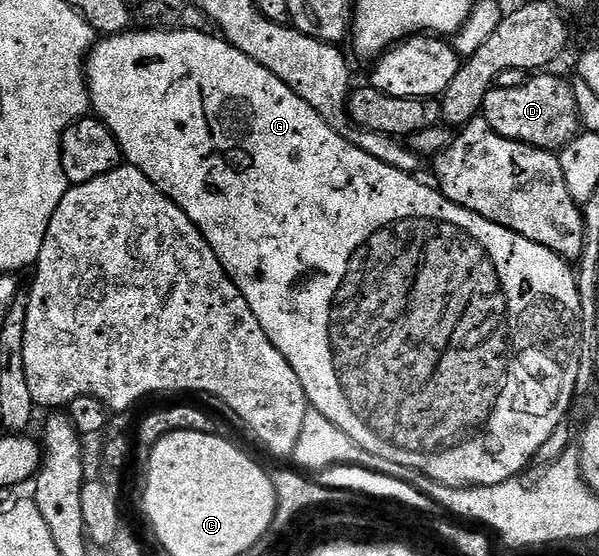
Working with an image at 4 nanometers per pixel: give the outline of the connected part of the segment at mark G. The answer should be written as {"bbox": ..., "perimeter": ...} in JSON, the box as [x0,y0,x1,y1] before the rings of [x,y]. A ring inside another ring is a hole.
{"bbox":[86,29,583,486],"perimeter":[[[129,29],[123,34],[109,34],[101,37],[89,50],[86,77],[88,80],[88,101],[91,109],[94,111],[95,117],[104,122],[106,128],[110,128],[110,132],[114,132],[120,145],[123,161],[127,165],[138,168],[138,172],[145,174],[164,195],[177,202],[182,208],[182,212],[186,212],[186,216],[190,216],[190,220],[198,228],[198,232],[202,232],[206,244],[210,244],[214,256],[218,256],[218,264],[222,264],[222,268],[228,273],[228,279],[240,289],[246,304],[250,304],[250,312],[254,312],[254,316],[258,316],[258,324],[262,324],[262,332],[266,332],[266,336],[270,336],[270,344],[274,344],[274,348],[278,348],[278,352],[282,352],[282,356],[286,356],[290,368],[294,368],[294,372],[308,397],[309,407],[322,412],[322,416],[326,416],[326,420],[330,420],[330,424],[342,428],[342,432],[346,432],[346,436],[350,436],[350,440],[354,440],[354,444],[366,448],[366,452],[370,452],[374,456],[382,456],[382,460],[390,460],[390,464],[402,464],[406,468],[422,472],[432,481],[441,482],[444,486],[497,486],[503,482],[511,482],[520,476],[520,473],[527,468],[528,461],[530,464],[542,444],[550,439],[550,434],[568,418],[566,417],[568,409],[571,408],[572,398],[574,399],[576,394],[575,381],[578,377],[583,328],[580,323],[580,297],[578,296],[578,288],[574,284],[573,271],[566,268],[565,263],[558,260],[557,255],[553,254],[550,248],[533,246],[530,240],[526,240],[526,236],[518,236],[514,232],[446,200],[439,189],[433,188],[431,185],[428,187],[426,183],[419,182],[419,177],[404,174],[398,168],[390,168],[386,164],[382,164],[382,160],[374,160],[374,156],[362,152],[362,148],[350,144],[342,135],[334,132],[334,128],[330,128],[330,124],[326,124],[326,120],[322,120],[322,116],[318,116],[318,112],[314,112],[314,108],[310,108],[310,104],[306,104],[306,100],[302,100],[302,96],[298,96],[290,88],[286,88],[286,84],[282,84],[282,80],[278,80],[278,76],[274,76],[274,72],[265,72],[262,64],[250,60],[250,56],[238,52],[238,48],[234,48],[215,33],[203,30],[136,29]]]}

